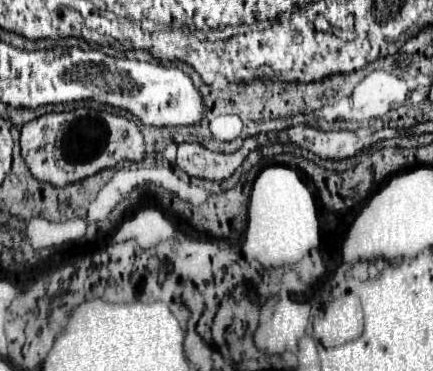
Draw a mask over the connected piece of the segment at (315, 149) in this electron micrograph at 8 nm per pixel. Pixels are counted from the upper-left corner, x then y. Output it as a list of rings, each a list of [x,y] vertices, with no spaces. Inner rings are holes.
[[[297,125],[283,131],[284,138],[289,142],[312,151],[320,159],[332,159],[332,161],[354,157],[364,147],[370,147],[372,143],[378,143],[382,139],[390,139],[396,135],[398,135],[396,129],[382,129],[382,131],[376,131],[374,135],[358,137],[352,131],[328,131],[326,133],[326,131],[306,125]]]

